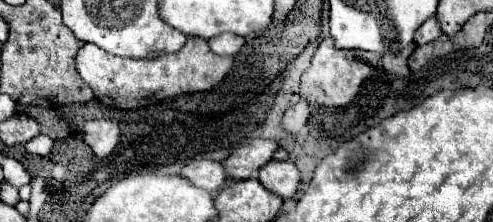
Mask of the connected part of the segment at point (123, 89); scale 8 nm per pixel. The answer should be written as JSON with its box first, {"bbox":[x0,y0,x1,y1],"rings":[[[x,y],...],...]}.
{"bbox":[76,37,234,109],"rings":[[[188,37],[186,45],[176,53],[164,53],[154,59],[128,59],[106,53],[104,49],[86,43],[76,55],[76,69],[82,81],[94,91],[96,99],[116,109],[138,109],[146,101],[162,101],[182,93],[208,91],[228,75],[234,59],[222,57],[210,51],[208,41],[200,37]]]}

